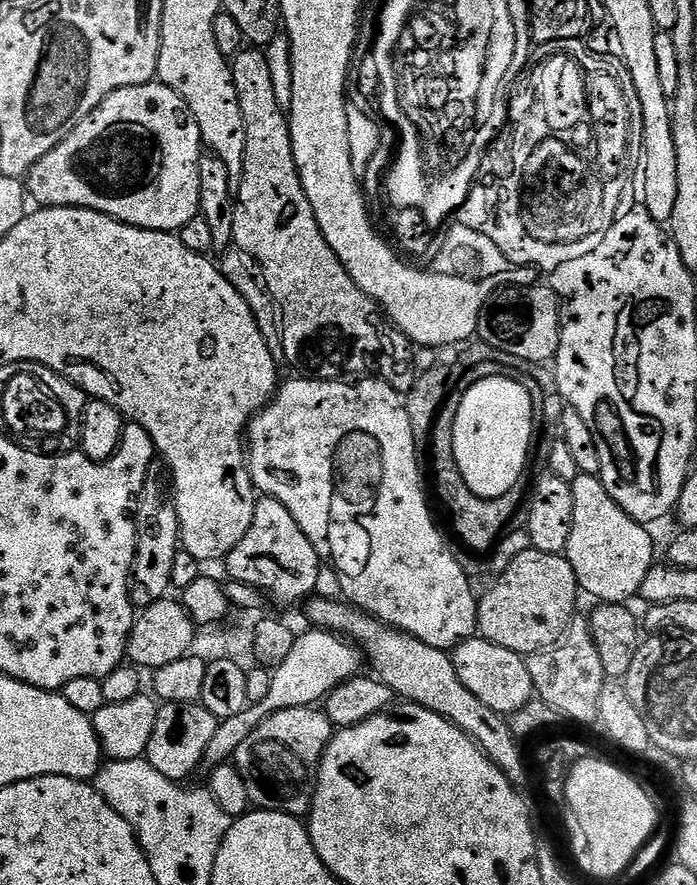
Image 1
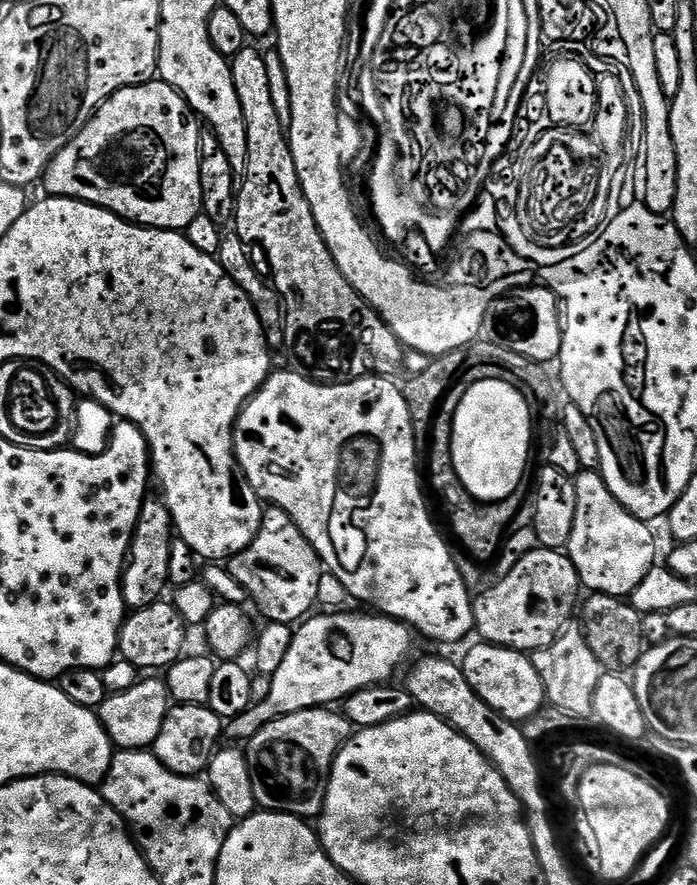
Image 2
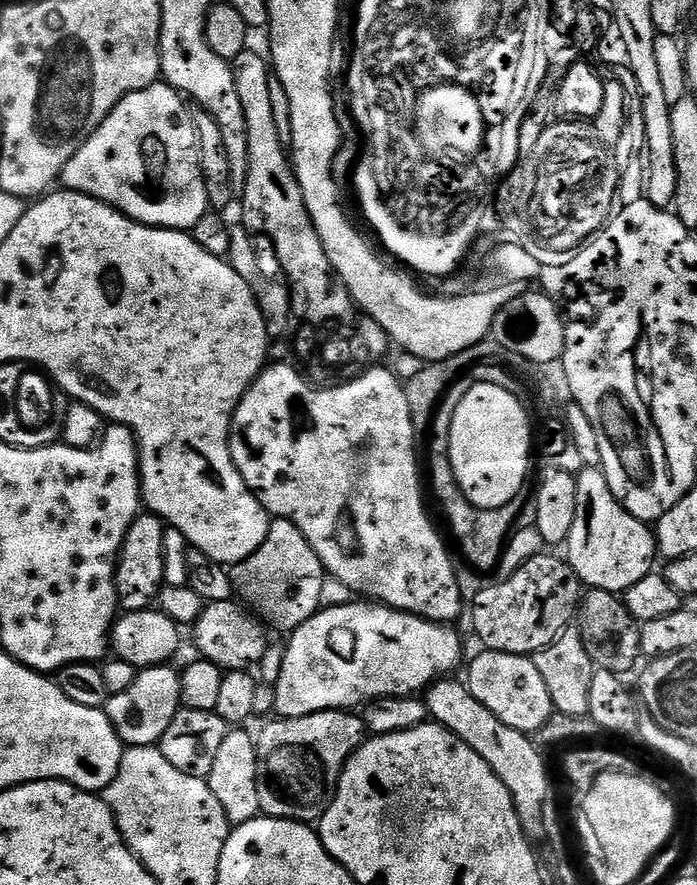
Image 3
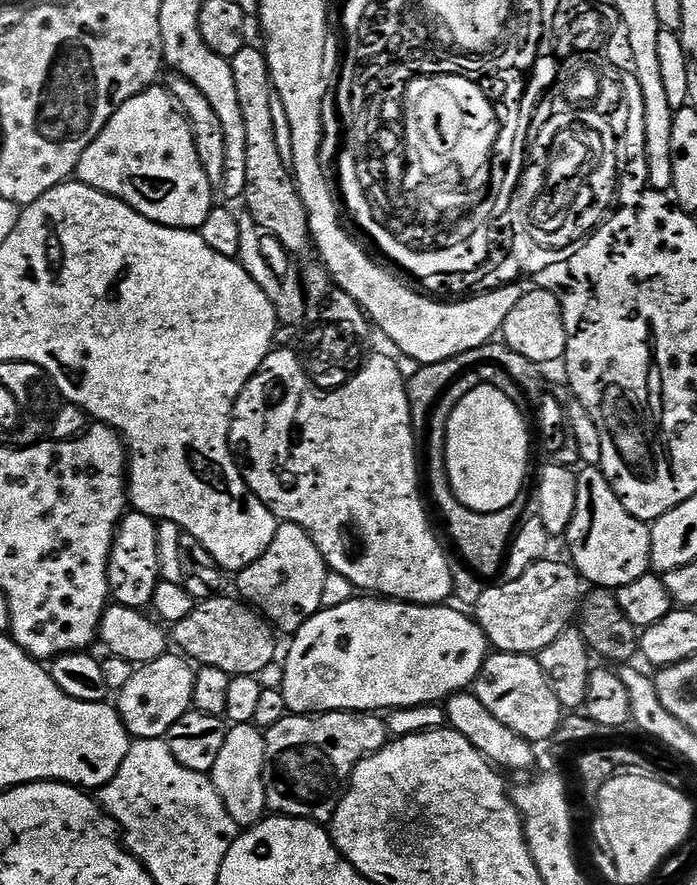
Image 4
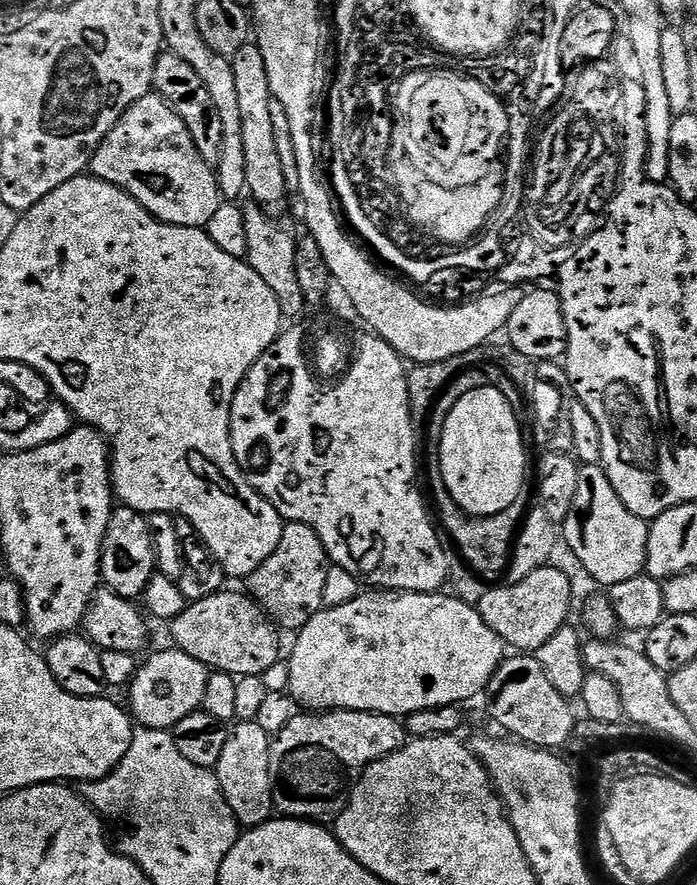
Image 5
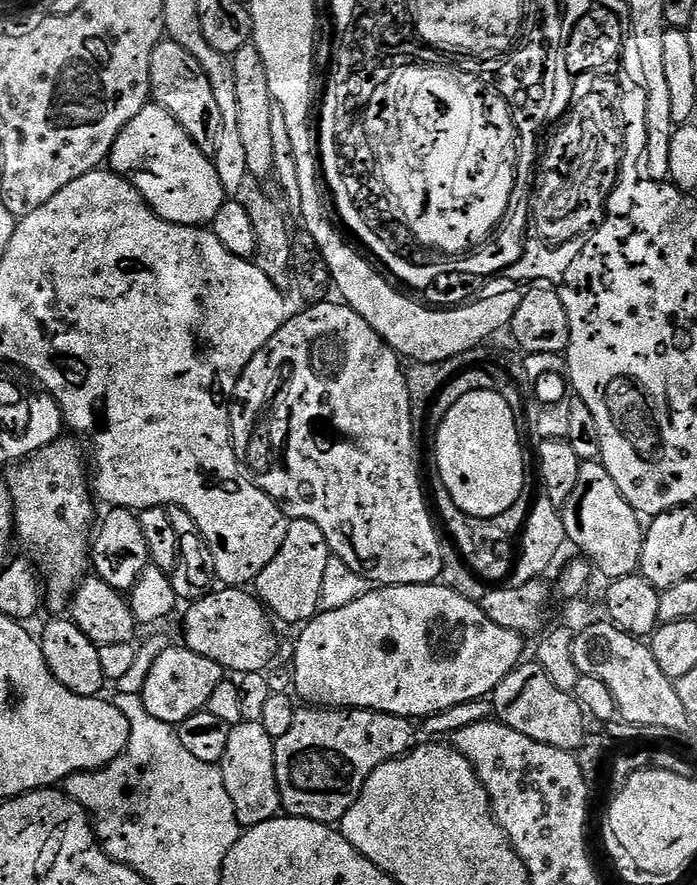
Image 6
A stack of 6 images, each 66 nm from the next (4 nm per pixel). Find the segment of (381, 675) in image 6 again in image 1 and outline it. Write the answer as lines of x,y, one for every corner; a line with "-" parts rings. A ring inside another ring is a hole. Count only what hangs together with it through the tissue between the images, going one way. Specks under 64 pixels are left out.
308,630
305,636
297,635
293,642
293,650
272,672
270,694
262,698
262,702
249,704
242,714
234,714
234,718
226,718
217,723
214,738
210,738
210,746
204,755
203,767
211,770
219,764
229,763
235,757
238,746
258,730
260,723
268,716
291,708
310,708
319,705
325,696
334,691
342,682
351,680
361,671
362,656
355,644
347,641
334,632

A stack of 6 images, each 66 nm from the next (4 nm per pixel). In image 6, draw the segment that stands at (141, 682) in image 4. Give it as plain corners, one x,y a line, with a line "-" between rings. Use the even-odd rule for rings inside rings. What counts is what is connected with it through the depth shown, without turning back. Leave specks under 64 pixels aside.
170,646
160,655
158,662
150,666
150,674
142,693
144,705
154,718
158,718
158,722
179,726
194,713
207,709
210,696
214,694
214,690
218,690
225,678
226,671
218,662
196,654
185,646

